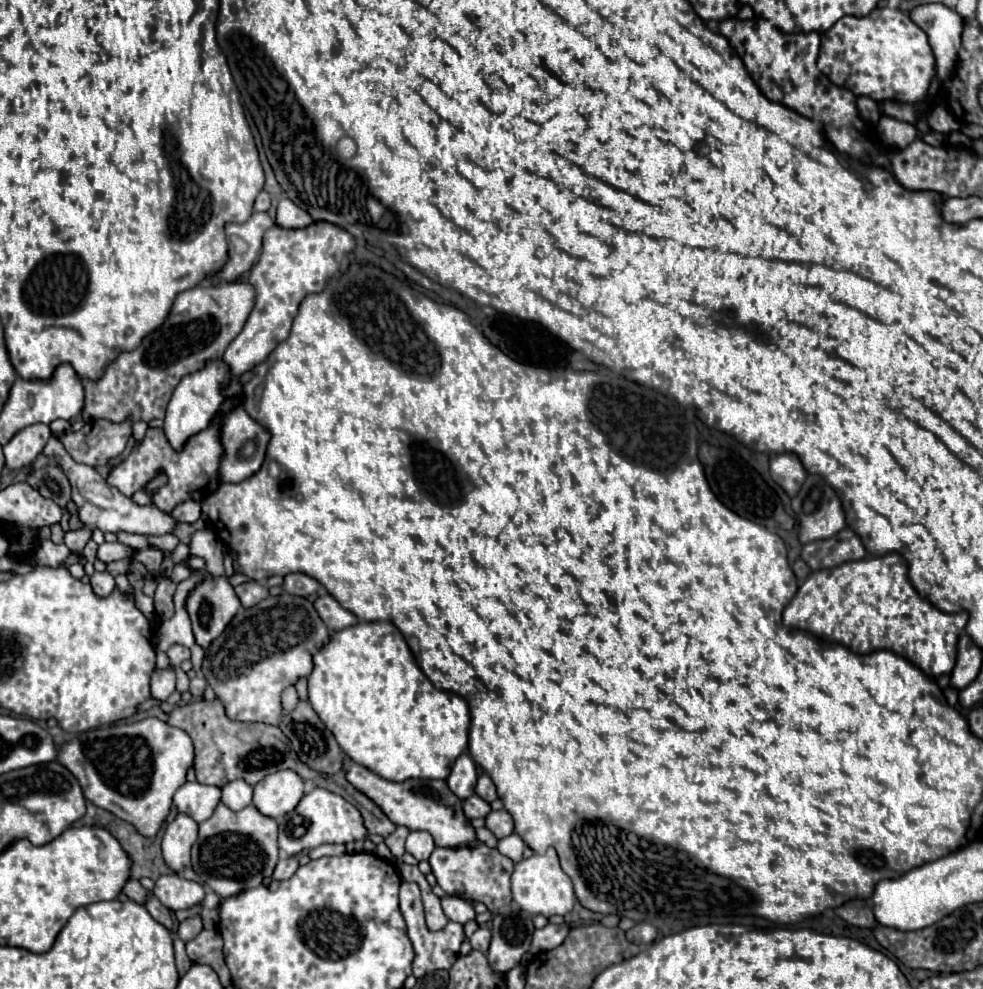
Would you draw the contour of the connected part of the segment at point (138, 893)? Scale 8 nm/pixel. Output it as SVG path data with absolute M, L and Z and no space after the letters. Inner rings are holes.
M130 878L130 880L126 882L126 886L122 888L122 894L126 894L130 900L134 900L134 902L138 902L138 904L144 904L144 900L146 900L146 896L148 896L148 890L144 890L138 880Z

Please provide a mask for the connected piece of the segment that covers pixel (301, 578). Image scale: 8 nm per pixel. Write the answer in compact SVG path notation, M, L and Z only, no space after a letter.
M288 574L284 578L284 588L286 588L286 592L290 592L294 596L308 598L312 594L318 594L320 582L314 580L312 576L308 576L308 574Z

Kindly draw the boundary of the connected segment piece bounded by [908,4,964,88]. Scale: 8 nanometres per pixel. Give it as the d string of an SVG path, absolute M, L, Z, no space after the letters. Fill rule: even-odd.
M920 4L914 6L908 16L916 22L930 38L932 52L936 56L938 66L938 84L944 88L948 76L956 66L958 48L960 48L960 34L962 34L962 18L944 4Z

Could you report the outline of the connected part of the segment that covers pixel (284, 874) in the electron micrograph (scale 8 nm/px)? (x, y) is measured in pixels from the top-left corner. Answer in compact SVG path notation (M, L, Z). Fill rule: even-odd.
M282 856L282 860L278 862L278 866L276 866L274 874L272 874L272 880L278 880L278 882L286 880L286 878L290 878L296 872L296 868L298 868L298 860L296 858Z

